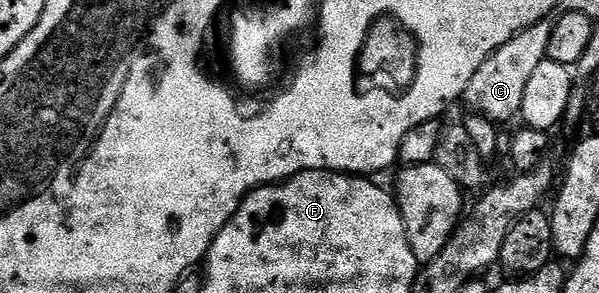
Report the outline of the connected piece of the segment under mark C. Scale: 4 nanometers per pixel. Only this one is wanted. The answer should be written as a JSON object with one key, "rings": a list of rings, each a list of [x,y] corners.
{"rings":[[[546,19],[519,31],[519,35],[503,43],[503,47],[495,50],[485,60],[483,67],[471,75],[471,83],[467,83],[465,88],[464,104],[469,104],[472,112],[494,123],[509,121],[513,116],[516,118],[523,107],[523,95],[526,94],[527,83],[535,67],[549,57],[552,30],[553,21]]]}

